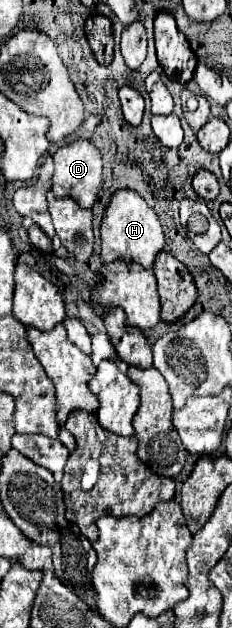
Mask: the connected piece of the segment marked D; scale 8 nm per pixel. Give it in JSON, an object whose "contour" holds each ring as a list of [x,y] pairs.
{"contour":[[[79,139],[79,141],[71,141],[63,147],[59,147],[55,151],[53,159],[55,159],[55,175],[53,175],[53,189],[51,191],[57,197],[73,197],[77,203],[91,209],[97,199],[97,191],[101,187],[103,159],[99,155],[99,149],[91,141]]]}

